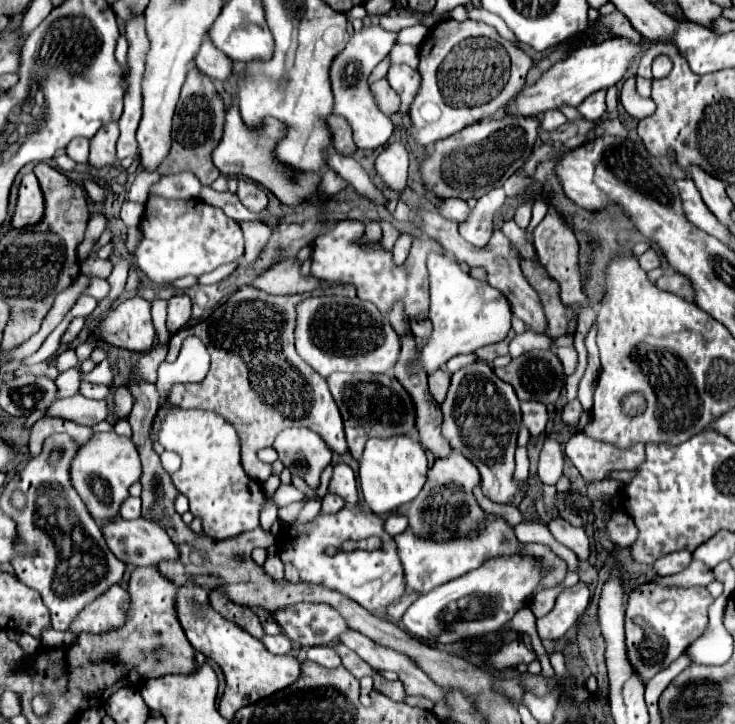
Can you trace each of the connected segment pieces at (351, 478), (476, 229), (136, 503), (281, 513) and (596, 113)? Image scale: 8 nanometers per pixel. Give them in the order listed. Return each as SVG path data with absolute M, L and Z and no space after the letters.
M340 462L340 464L334 466L328 492L332 492L332 494L344 498L344 502L348 502L348 504L356 504L356 502L358 502L356 474L352 472L352 468L350 468L348 464Z
M502 187L484 194L478 200L476 208L472 210L472 216L468 216L468 220L464 224L460 224L462 238L478 248L484 248L492 236L492 230L494 230L492 216L504 204L504 200L506 200L506 194L504 194Z
M128 498L124 500L122 508L120 508L120 516L126 518L126 520L134 520L134 518L140 518L140 498Z
M302 502L288 504L288 506L284 506L284 508L280 508L280 510L278 510L278 518L290 526L290 524L296 520L296 516L298 516L298 512L300 512L300 510L302 510Z
M600 90L600 92L594 92L592 96L588 96L588 100L584 100L584 104L580 104L580 112L586 120L590 122L598 122L604 112L606 112L606 104L604 104L604 96L606 96L606 90Z

